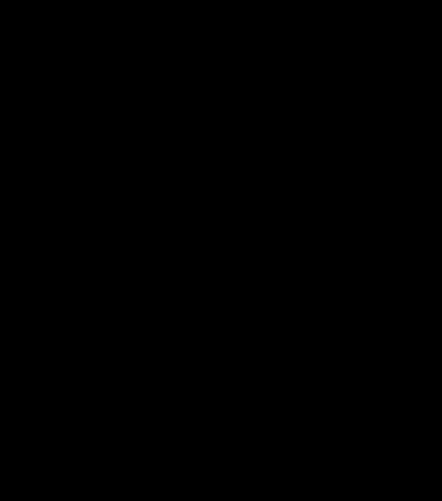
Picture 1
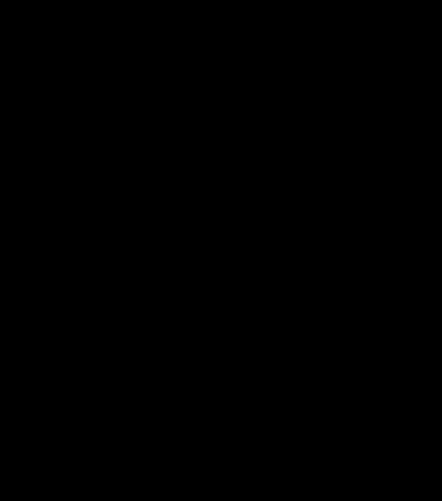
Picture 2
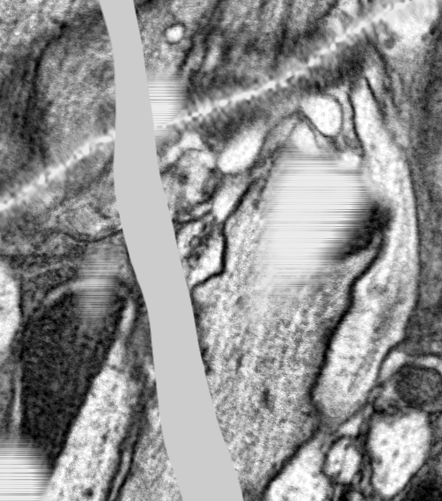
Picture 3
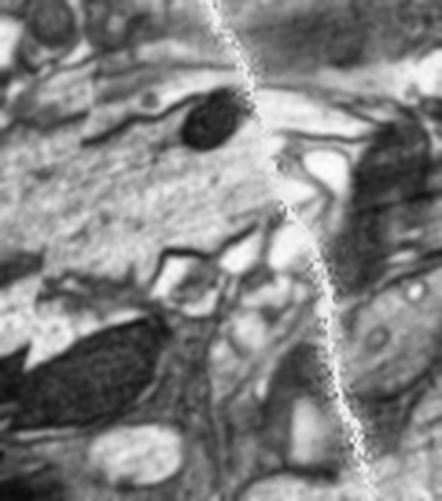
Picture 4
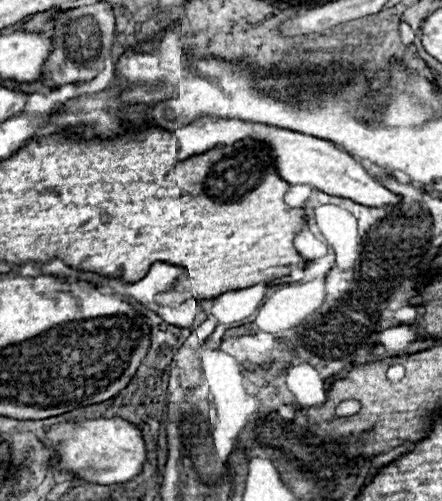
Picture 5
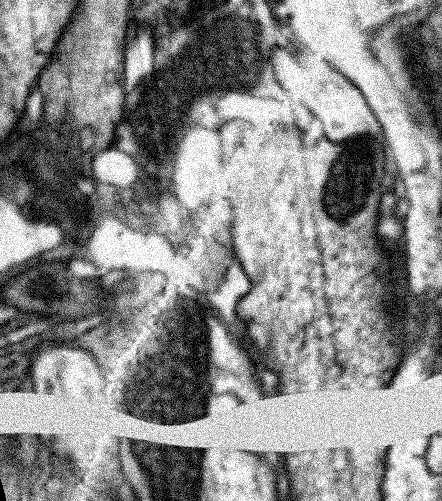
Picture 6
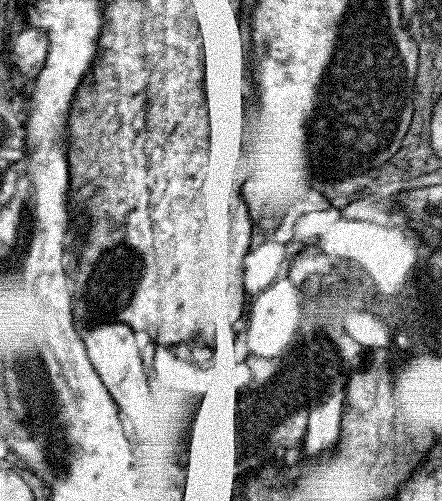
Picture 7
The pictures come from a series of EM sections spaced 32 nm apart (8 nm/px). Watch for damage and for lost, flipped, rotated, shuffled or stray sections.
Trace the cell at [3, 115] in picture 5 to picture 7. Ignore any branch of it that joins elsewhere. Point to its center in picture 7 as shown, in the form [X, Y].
[31, 48]

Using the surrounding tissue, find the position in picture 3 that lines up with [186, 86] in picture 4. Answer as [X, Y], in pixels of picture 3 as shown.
[395, 255]

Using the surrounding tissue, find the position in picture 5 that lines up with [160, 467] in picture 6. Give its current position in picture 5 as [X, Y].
[23, 385]

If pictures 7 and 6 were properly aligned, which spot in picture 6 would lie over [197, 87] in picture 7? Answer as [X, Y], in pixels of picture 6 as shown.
[288, 377]

